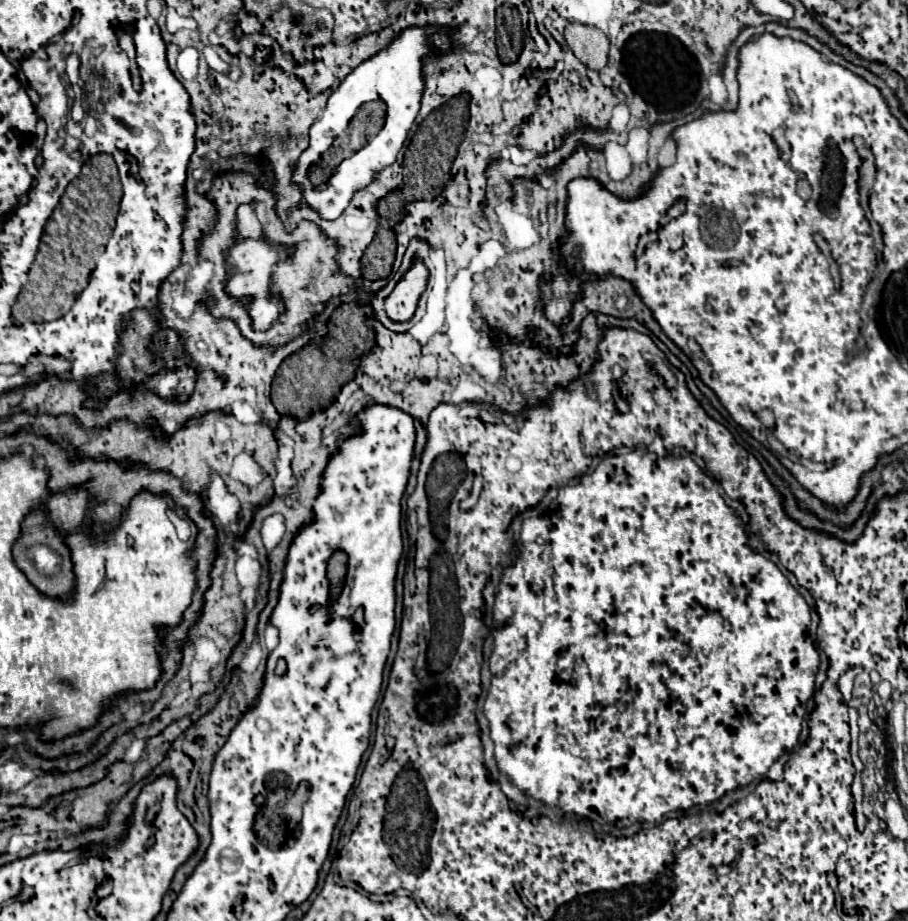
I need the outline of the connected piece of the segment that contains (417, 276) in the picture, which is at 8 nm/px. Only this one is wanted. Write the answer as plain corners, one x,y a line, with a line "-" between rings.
414,259
410,269
400,277
394,291
384,299
384,311
392,321
410,321
416,313
420,295
428,285
428,267

